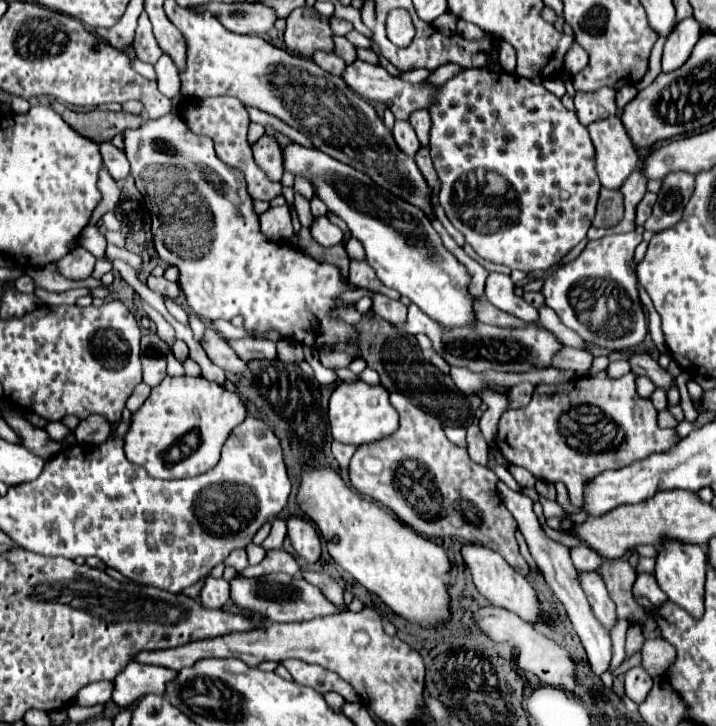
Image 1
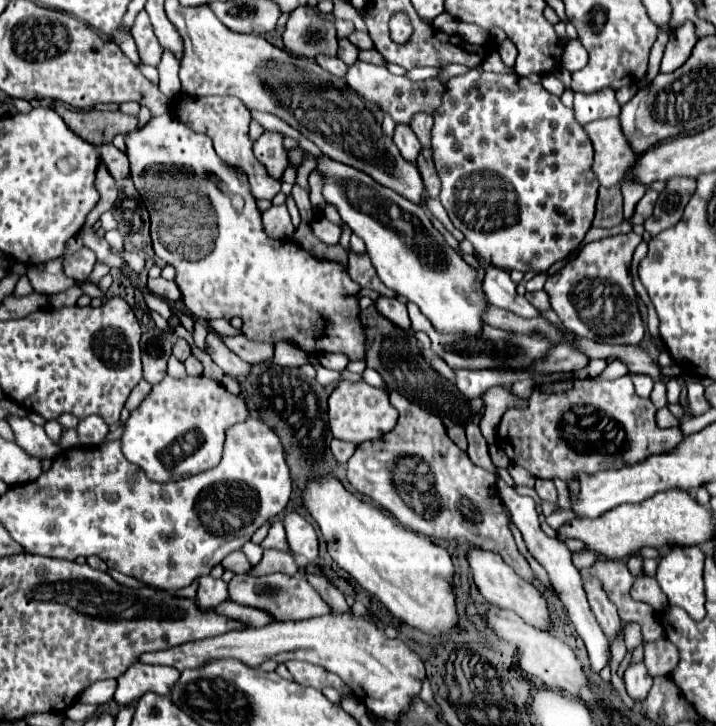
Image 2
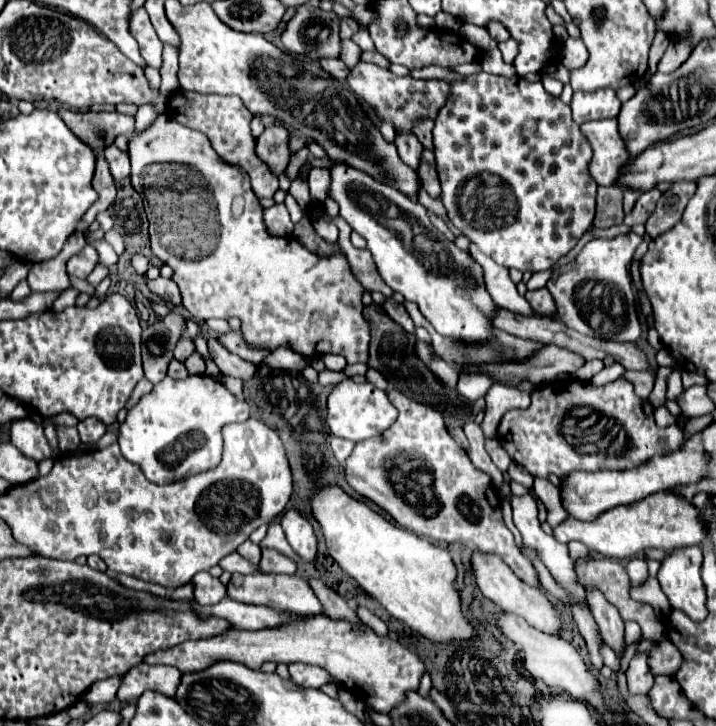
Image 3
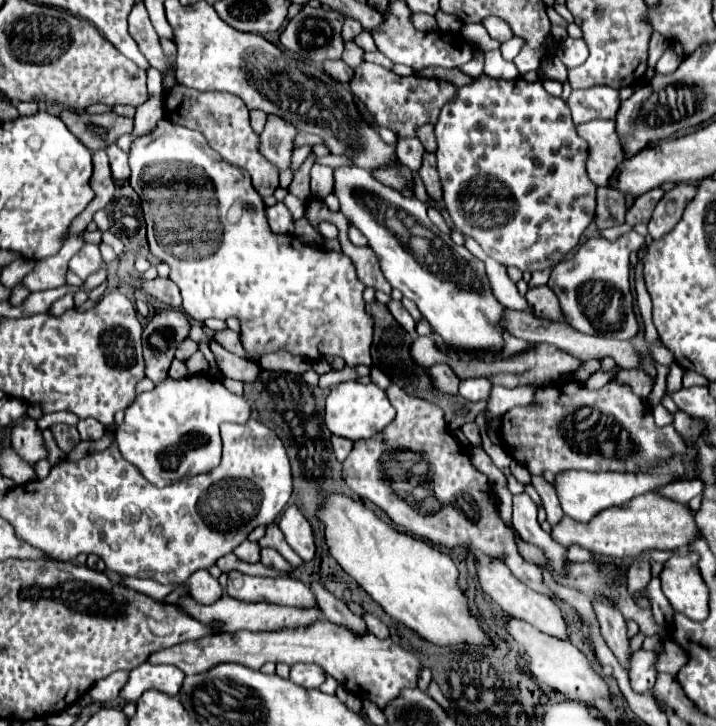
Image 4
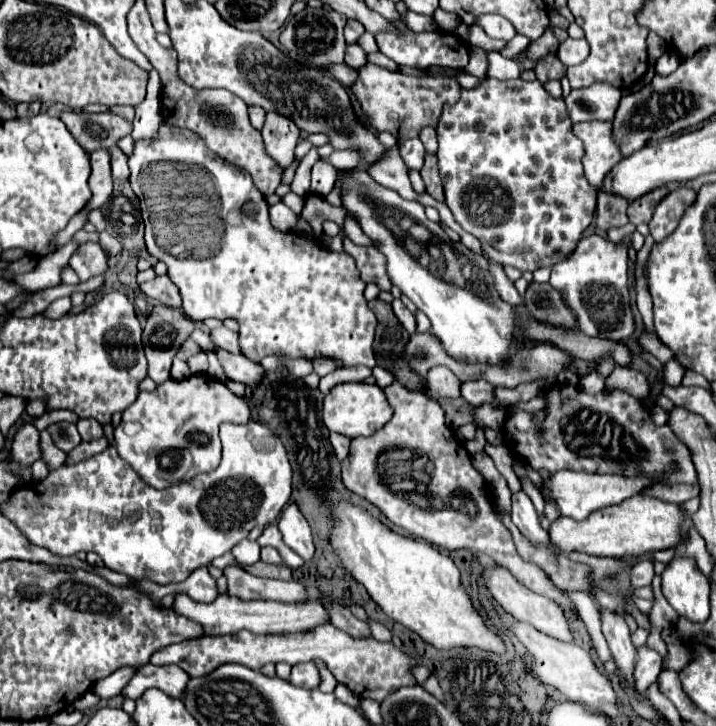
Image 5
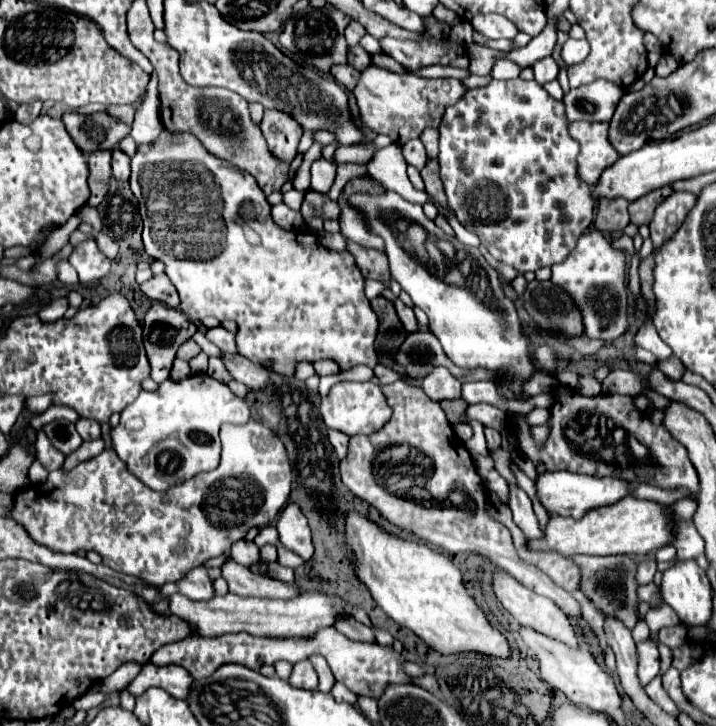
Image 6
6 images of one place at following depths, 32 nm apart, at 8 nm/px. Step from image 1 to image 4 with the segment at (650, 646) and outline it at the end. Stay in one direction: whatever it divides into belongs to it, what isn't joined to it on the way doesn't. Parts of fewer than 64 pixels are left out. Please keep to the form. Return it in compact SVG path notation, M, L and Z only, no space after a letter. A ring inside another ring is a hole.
M664 642L664 652L658 656L658 672L678 674L680 668L688 662L686 650L676 642Z

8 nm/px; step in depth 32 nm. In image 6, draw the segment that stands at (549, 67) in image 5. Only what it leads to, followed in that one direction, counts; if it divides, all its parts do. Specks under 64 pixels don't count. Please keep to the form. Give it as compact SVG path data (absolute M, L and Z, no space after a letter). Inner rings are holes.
M552 56L538 60L538 62L532 66L532 70L534 70L534 74L536 74L534 80L536 80L538 84L546 84L546 82L550 82L550 80L554 80L554 78L558 76L558 64L554 62Z

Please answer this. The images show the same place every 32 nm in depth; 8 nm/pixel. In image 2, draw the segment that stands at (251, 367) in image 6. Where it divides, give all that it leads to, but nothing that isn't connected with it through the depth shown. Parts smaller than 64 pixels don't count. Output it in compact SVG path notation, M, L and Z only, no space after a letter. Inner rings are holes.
M208 334L206 336L206 352L210 354L210 358L224 370L224 374L234 376L234 378L242 378L244 374L250 372L250 364L240 360L234 352L230 352L222 338L216 334Z

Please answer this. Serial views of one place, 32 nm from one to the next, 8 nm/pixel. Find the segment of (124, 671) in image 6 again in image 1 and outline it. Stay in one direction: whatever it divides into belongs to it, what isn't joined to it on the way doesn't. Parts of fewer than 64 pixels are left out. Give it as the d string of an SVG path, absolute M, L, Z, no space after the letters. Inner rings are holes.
M112 682L88 684L74 696L74 704L80 704L80 706L106 704L110 700L110 690L112 690Z

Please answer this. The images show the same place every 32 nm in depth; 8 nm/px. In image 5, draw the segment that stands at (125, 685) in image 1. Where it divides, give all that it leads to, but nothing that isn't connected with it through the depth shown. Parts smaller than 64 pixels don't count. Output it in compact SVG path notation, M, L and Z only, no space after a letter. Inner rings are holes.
M148 662L146 666L138 668L138 672L122 690L122 694L136 700L148 688L160 688L172 698L182 698L182 690L186 690L188 680L190 676L182 672L178 666L154 666Z

